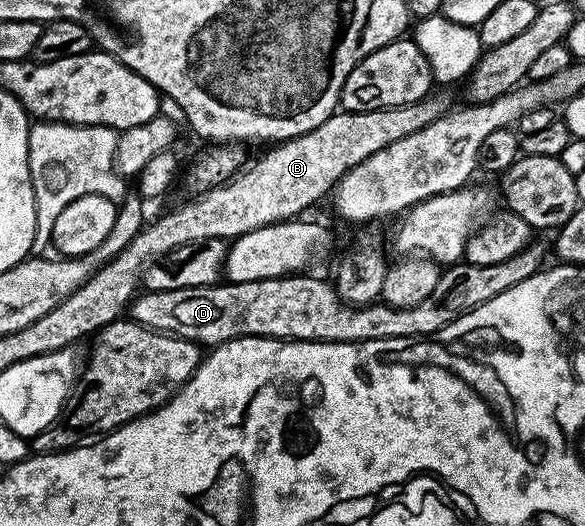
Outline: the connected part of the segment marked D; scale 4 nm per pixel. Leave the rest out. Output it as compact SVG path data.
M532 241L520 249L509 261L501 261L498 265L473 265L460 261L448 266L437 281L437 289L421 301L421 305L413 305L409 309L390 307L389 304L376 301L365 307L353 307L343 302L330 282L327 283L315 273L285 275L281 279L265 281L245 281L232 283L220 281L210 287L194 287L193 289L173 289L172 291L144 290L136 294L129 307L130 318L148 327L150 331L164 331L167 335L176 335L200 345L218 345L228 343L230 339L240 339L246 335L256 335L266 339L301 339L313 343L364 343L370 339L392 339L393 337L413 337L418 339L437 333L445 325L458 319L465 311L481 305L497 293L505 293L505 289L513 289L513 285L525 281L525 277L533 277L544 266L543 258L549 255L549 247L538 241Z

